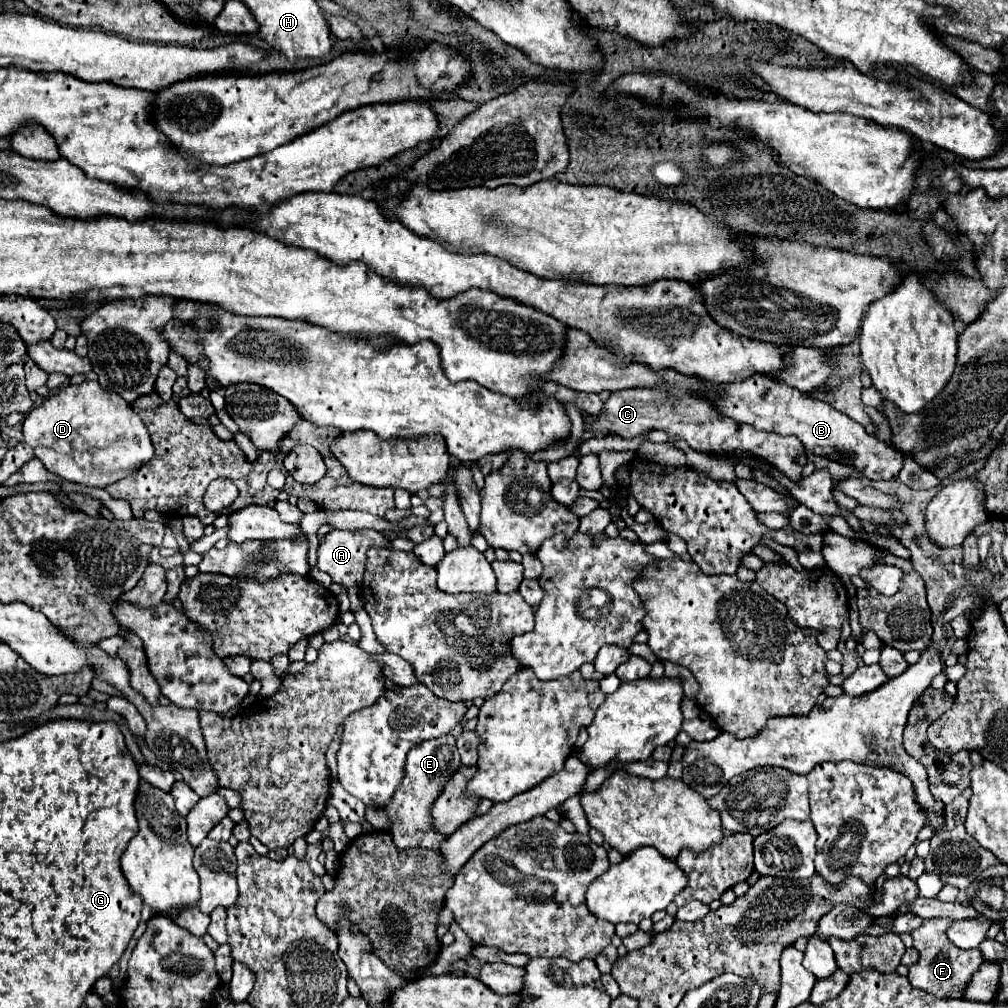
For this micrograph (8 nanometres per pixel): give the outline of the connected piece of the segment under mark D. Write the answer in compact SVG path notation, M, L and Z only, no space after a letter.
M83 381L81 385L67 385L55 395L45 399L39 407L27 413L23 421L23 439L35 449L35 457L45 465L47 471L59 475L65 481L81 483L87 487L107 487L127 477L153 455L149 431L141 417L131 409L125 399L99 387L97 381Z

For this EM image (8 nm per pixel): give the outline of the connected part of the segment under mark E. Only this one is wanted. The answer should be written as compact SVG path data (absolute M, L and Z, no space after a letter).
M451 733L443 735L439 739L429 739L427 743L419 743L407 753L403 783L399 785L391 805L385 807L393 821L391 835L399 849L409 849L409 847L439 849L441 847L441 841L445 841L445 837L433 831L433 827L431 827L433 819L431 819L429 809L459 765L461 765L461 761L459 761L459 753L455 747L455 737Z

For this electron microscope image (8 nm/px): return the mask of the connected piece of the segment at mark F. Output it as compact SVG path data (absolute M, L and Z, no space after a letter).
M941 917L941 919L927 919L923 921L923 925L919 929L915 929L911 935L913 935L913 941L915 941L915 949L919 951L919 963L917 965L911 965L909 967L909 983L913 987L919 987L935 997L941 997L941 999L947 999L947 997L959 997L961 991L965 989L965 985L969 983L971 975L979 969L979 965L983 963L983 955L979 953L979 949L971 949L971 951L965 951L965 949L959 949L955 947L945 931L947 927L951 925L953 921L947 919L947 917Z

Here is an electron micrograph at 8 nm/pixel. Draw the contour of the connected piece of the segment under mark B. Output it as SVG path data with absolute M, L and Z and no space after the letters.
M753 375L751 379L739 383L727 383L719 387L721 387L721 395L715 399L717 411L739 423L747 423L747 425L751 423L757 429L773 431L779 435L795 435L801 439L807 451L839 461L843 465L853 465L869 479L891 481L899 475L903 467L905 455L897 451L893 445L887 445L877 437L867 435L865 429L859 423L851 421L847 415L835 411L823 401L813 399L807 393L795 391L785 383L765 379L763 375Z

